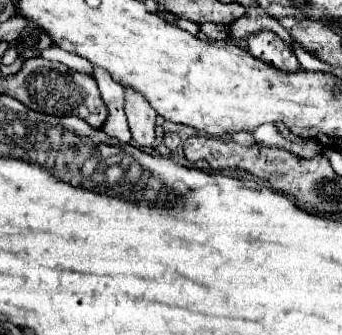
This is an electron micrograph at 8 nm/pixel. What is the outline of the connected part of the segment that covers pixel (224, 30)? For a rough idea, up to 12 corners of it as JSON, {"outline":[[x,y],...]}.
{"outline":[[206,22],[200,30],[212,41],[230,36],[230,27]]}

